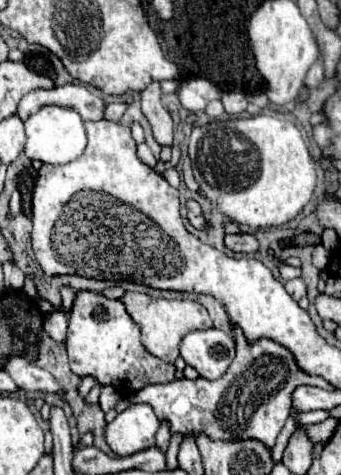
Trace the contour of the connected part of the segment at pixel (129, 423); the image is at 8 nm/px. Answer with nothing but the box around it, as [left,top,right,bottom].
[104,405,158,455]

